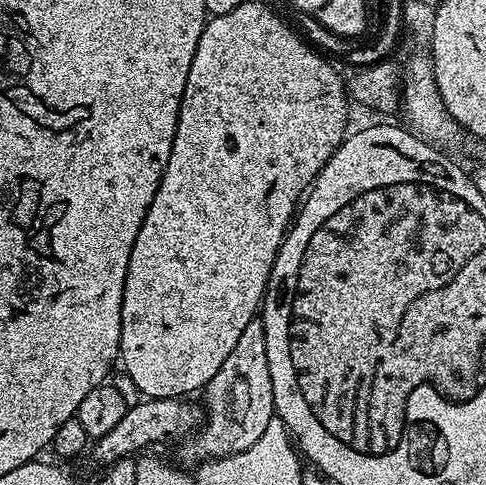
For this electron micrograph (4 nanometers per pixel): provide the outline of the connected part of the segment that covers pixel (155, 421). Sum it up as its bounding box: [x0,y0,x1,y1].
[96,398,202,465]

